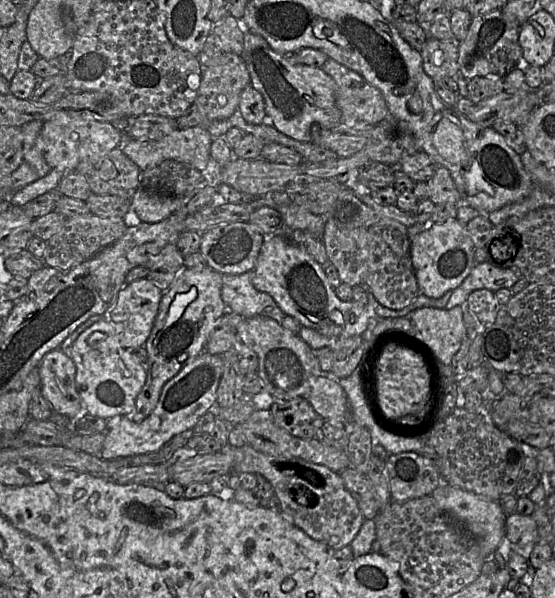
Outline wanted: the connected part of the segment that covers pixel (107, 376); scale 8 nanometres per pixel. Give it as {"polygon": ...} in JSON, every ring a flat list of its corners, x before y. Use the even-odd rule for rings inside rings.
{"polygon":[[100,321,83,331,66,352,76,367,75,384,84,405,84,412,105,420,116,416,130,416,135,409,138,394,146,381,144,366,132,353,121,345,122,327,113,321]]}

